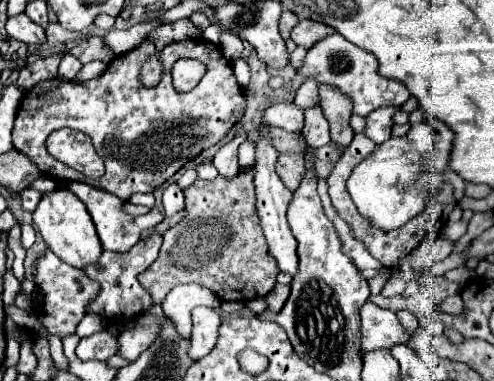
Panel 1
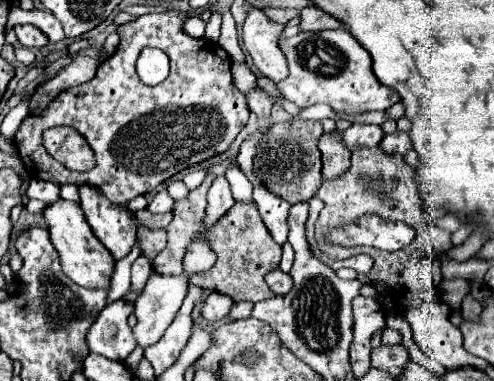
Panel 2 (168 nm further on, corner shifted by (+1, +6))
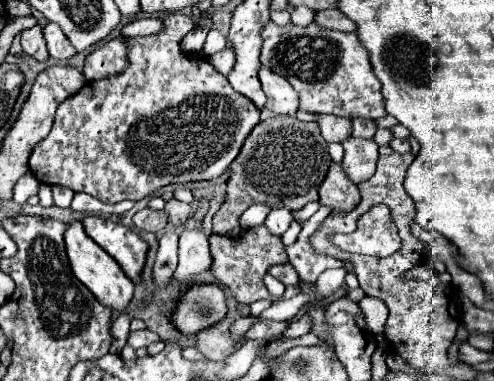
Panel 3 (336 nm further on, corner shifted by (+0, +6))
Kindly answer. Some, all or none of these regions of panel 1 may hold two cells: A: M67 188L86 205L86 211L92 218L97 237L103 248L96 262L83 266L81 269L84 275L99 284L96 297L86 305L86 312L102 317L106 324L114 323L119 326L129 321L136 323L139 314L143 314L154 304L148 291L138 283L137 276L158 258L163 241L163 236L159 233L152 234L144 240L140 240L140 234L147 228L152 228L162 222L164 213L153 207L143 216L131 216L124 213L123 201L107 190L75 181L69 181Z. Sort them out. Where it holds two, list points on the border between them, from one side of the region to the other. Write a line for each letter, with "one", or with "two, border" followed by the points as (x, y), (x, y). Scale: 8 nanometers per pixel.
A: two, border (140, 240), (126, 251), (113, 252), (107, 249), (103, 250)

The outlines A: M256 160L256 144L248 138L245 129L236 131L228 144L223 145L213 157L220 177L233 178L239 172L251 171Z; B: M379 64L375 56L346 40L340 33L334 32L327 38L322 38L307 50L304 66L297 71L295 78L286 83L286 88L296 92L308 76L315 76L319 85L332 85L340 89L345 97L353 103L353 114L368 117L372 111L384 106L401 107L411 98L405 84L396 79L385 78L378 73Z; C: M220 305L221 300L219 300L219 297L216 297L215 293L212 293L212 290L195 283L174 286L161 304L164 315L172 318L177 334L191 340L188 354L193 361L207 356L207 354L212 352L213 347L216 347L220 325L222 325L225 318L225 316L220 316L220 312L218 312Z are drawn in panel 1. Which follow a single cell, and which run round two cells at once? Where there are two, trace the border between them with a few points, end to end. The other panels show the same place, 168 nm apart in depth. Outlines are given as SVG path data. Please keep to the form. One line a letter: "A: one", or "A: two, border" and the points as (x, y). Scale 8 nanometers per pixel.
A: two, border (248, 138), (238, 148), (237, 160), (239, 171)
B: one
C: two, border (218, 307), (215, 304), (208, 306), (200, 305), (191, 312), (192, 324), (189, 337)

